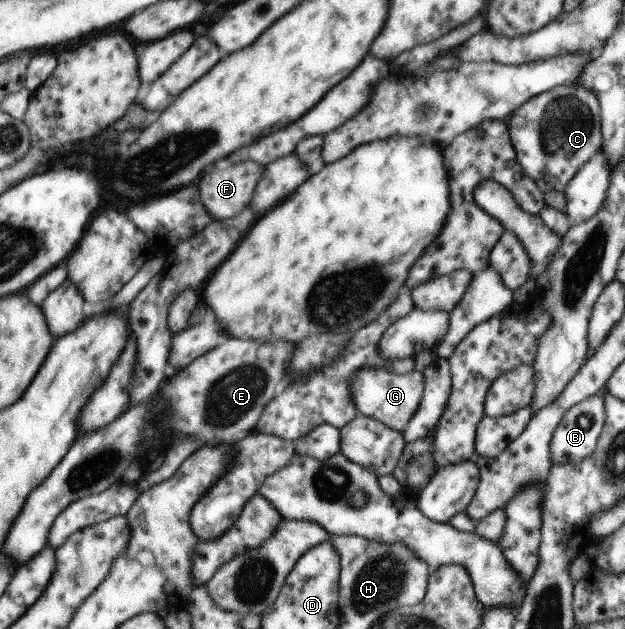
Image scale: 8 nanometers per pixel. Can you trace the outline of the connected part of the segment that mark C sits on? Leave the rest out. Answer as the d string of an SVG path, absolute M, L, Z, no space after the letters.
M568 84L564 87L556 87L558 91L542 92L538 97L530 99L522 107L518 107L510 117L508 117L508 131L514 151L516 152L517 162L522 171L533 183L539 185L540 191L560 190L565 191L569 181L575 173L601 149L603 144L601 134L601 107L596 94L578 84Z

